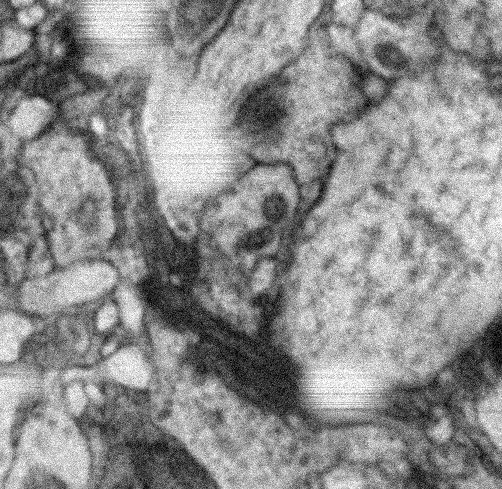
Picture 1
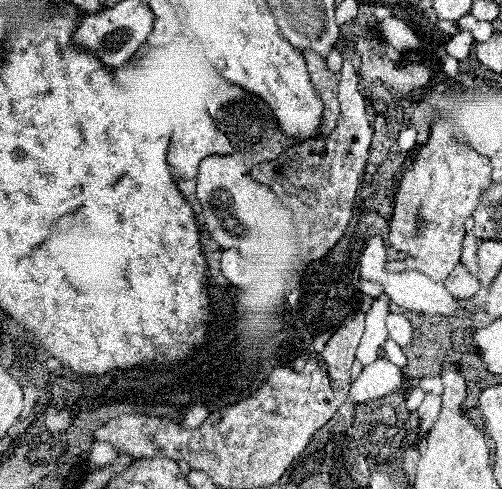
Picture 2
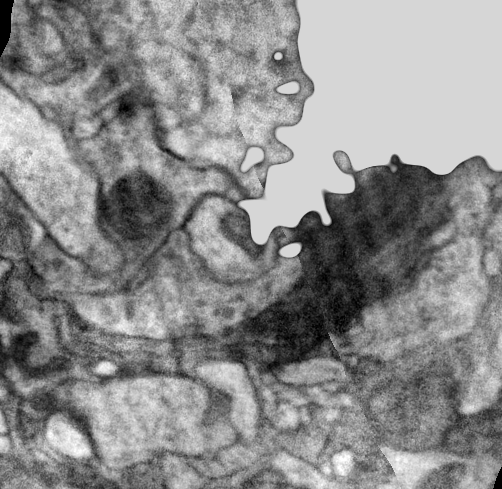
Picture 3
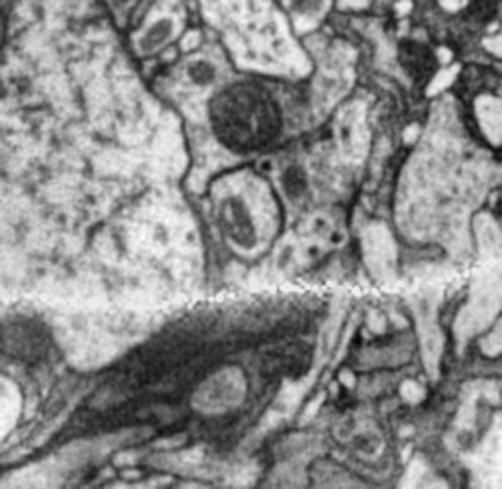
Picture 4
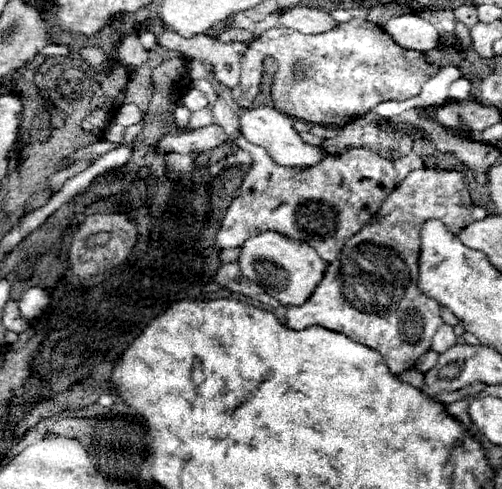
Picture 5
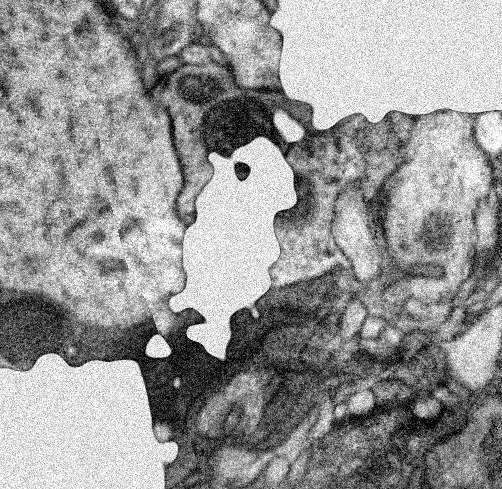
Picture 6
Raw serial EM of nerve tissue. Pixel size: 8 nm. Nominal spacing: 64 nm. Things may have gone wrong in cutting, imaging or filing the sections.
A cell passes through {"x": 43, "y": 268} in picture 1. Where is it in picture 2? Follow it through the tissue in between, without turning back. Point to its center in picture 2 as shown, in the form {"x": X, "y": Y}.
{"x": 460, "y": 285}

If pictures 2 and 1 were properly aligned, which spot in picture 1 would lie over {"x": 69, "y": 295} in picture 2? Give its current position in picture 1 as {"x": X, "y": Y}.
{"x": 427, "y": 305}

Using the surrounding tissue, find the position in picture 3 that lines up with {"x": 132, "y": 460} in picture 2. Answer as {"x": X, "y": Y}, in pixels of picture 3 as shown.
{"x": 494, "y": 192}

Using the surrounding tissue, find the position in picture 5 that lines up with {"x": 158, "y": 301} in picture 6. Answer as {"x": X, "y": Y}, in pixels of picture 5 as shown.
{"x": 194, "y": 333}

